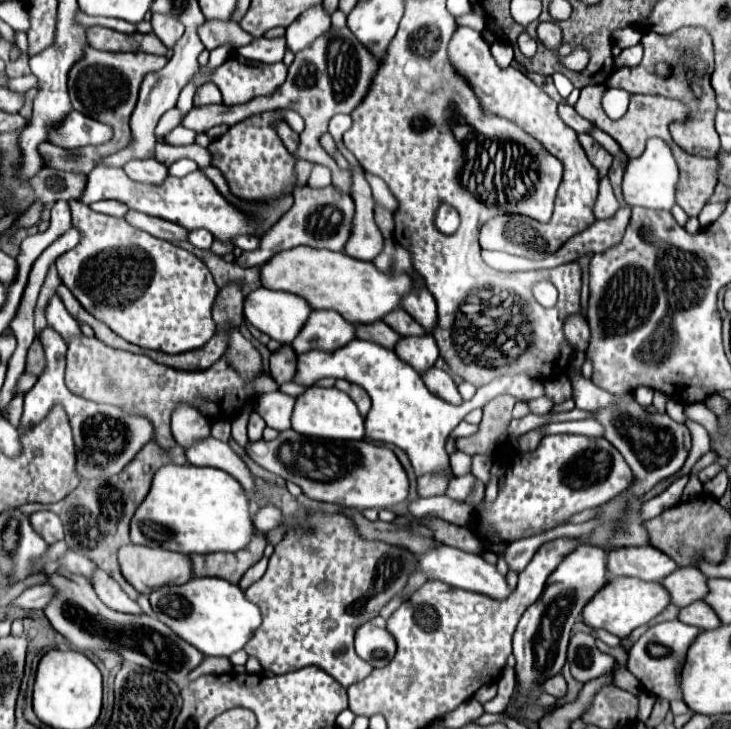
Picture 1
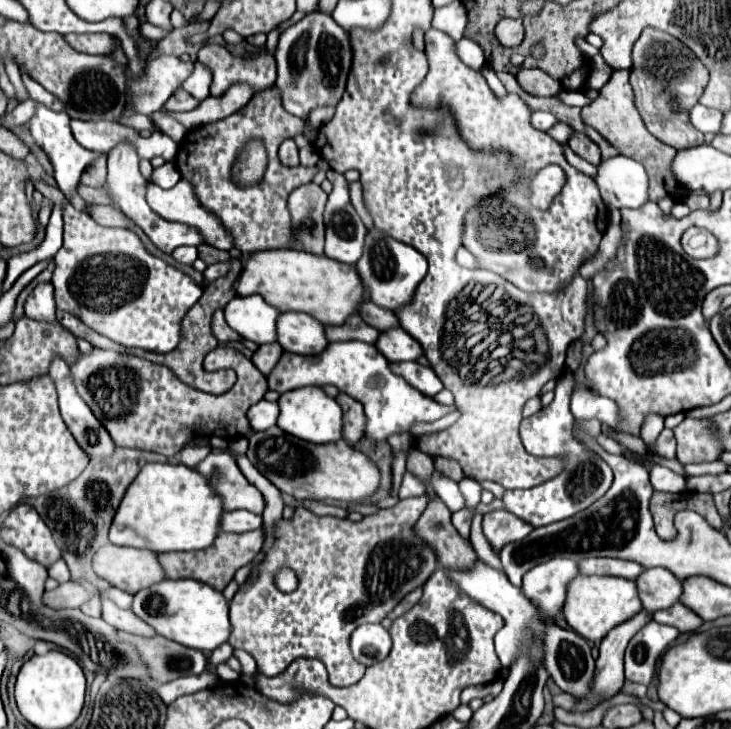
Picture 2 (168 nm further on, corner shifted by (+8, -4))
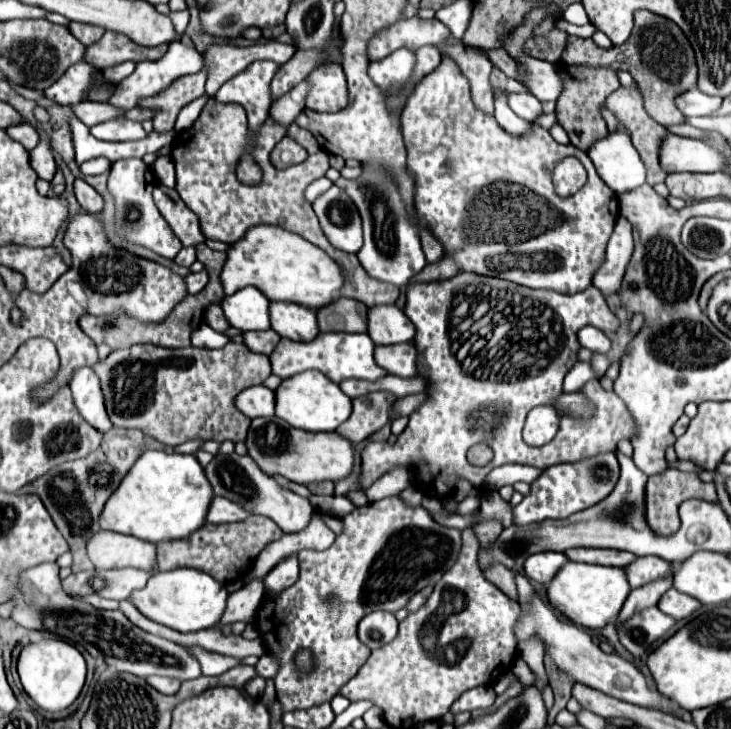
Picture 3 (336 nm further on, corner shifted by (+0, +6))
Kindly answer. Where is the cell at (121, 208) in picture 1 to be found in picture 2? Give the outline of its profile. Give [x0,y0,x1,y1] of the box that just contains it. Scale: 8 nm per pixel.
[29,105,101,209]

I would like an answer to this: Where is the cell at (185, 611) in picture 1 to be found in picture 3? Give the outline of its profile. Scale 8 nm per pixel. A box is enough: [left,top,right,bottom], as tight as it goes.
[131,569,227,633]

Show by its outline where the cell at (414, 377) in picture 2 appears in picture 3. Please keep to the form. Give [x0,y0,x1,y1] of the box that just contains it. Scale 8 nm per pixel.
[375,343,417,377]

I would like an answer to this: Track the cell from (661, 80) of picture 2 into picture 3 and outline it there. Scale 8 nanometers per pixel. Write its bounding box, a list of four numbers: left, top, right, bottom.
[561,11,697,127]

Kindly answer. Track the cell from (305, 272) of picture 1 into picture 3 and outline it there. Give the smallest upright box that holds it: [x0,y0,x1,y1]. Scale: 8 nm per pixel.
[221,225,343,309]

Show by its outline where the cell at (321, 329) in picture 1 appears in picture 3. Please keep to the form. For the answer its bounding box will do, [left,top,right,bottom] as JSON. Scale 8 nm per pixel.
[271,303,319,341]

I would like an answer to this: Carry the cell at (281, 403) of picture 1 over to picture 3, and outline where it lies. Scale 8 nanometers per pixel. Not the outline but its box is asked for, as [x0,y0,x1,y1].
[235,385,275,417]

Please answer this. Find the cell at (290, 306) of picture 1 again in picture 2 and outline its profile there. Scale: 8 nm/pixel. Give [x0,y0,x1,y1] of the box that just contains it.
[223,295,281,345]

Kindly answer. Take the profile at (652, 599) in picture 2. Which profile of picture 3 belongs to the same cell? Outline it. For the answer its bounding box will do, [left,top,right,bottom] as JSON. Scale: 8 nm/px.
[625,557,673,589]

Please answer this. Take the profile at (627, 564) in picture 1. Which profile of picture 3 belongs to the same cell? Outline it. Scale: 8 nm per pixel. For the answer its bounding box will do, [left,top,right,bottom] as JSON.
[565,549,637,567]

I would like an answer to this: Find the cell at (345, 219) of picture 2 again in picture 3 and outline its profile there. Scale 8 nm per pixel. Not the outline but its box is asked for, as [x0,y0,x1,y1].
[313,185,363,253]

